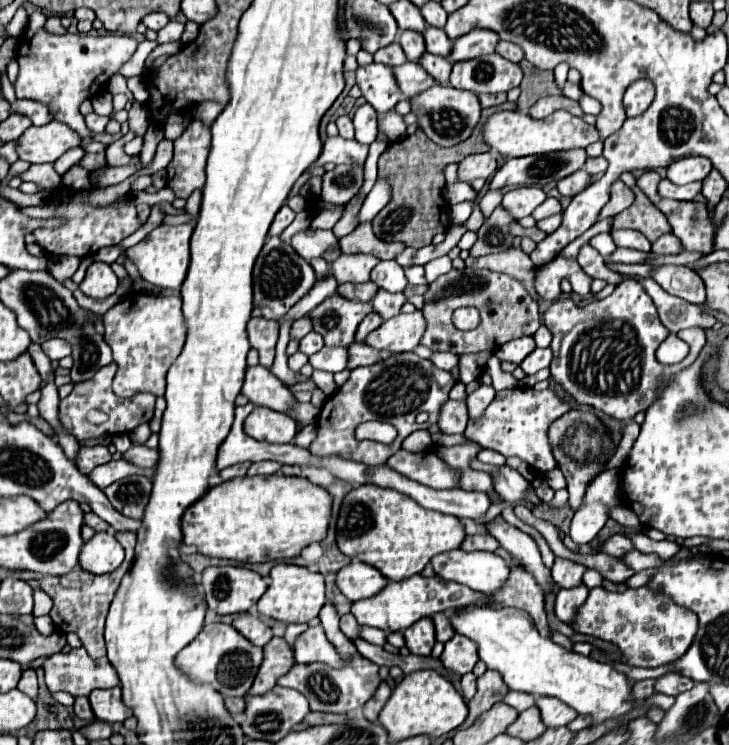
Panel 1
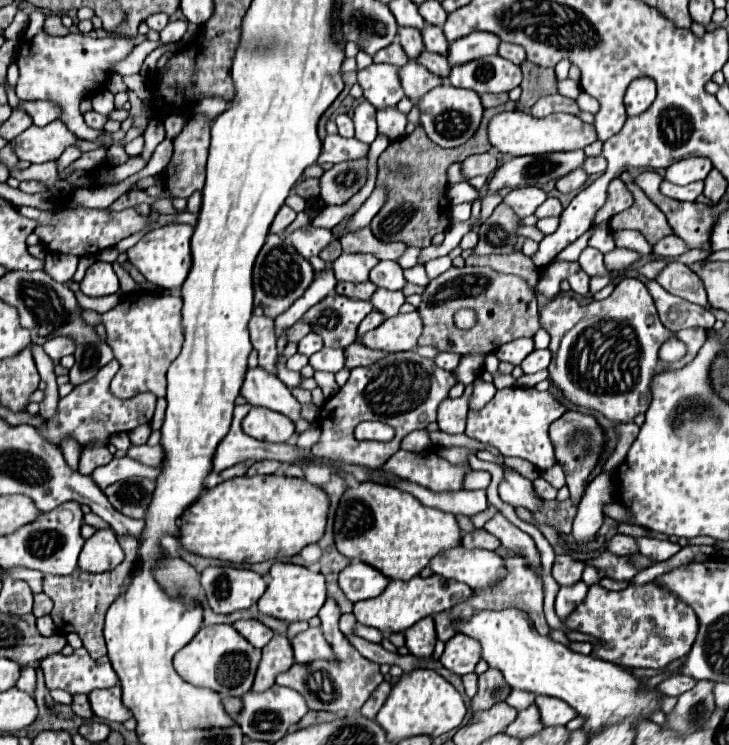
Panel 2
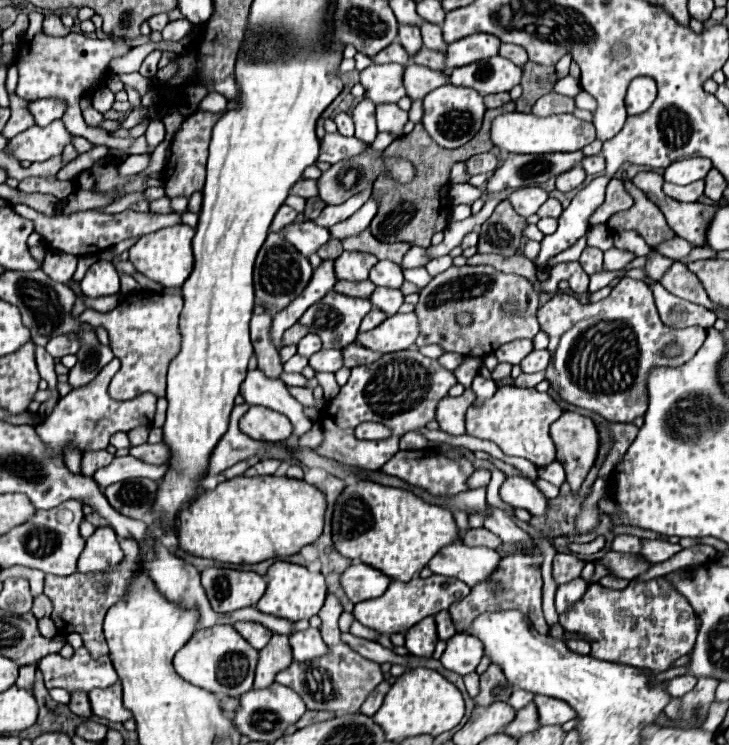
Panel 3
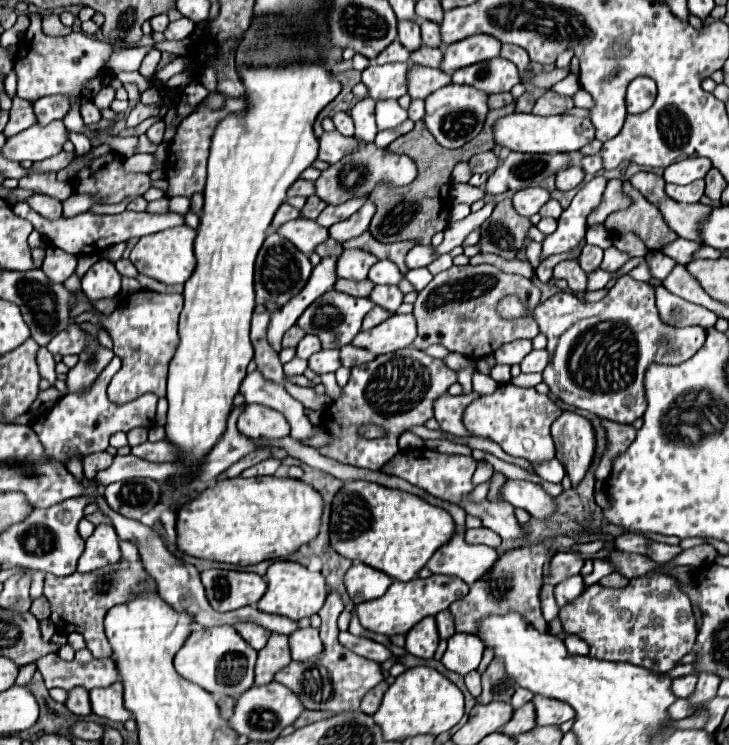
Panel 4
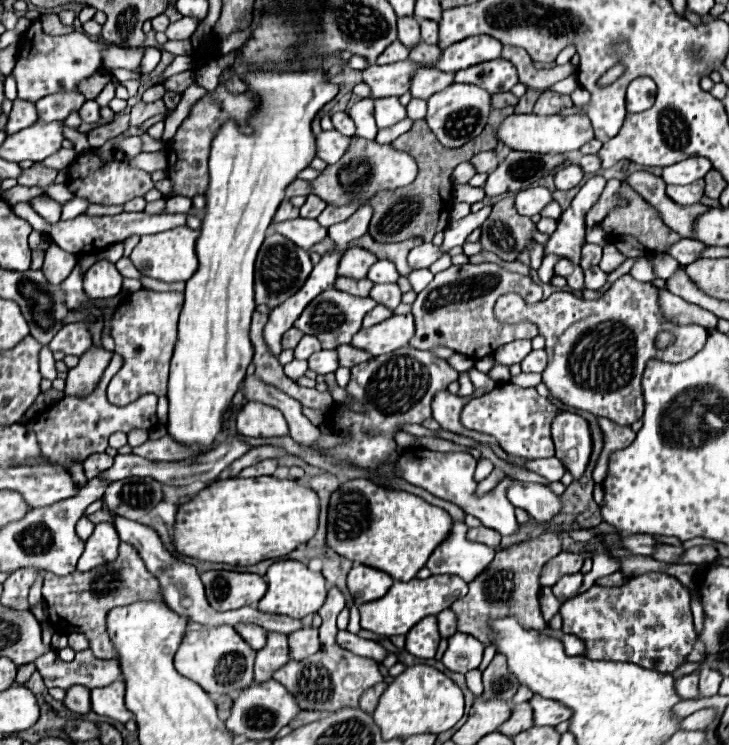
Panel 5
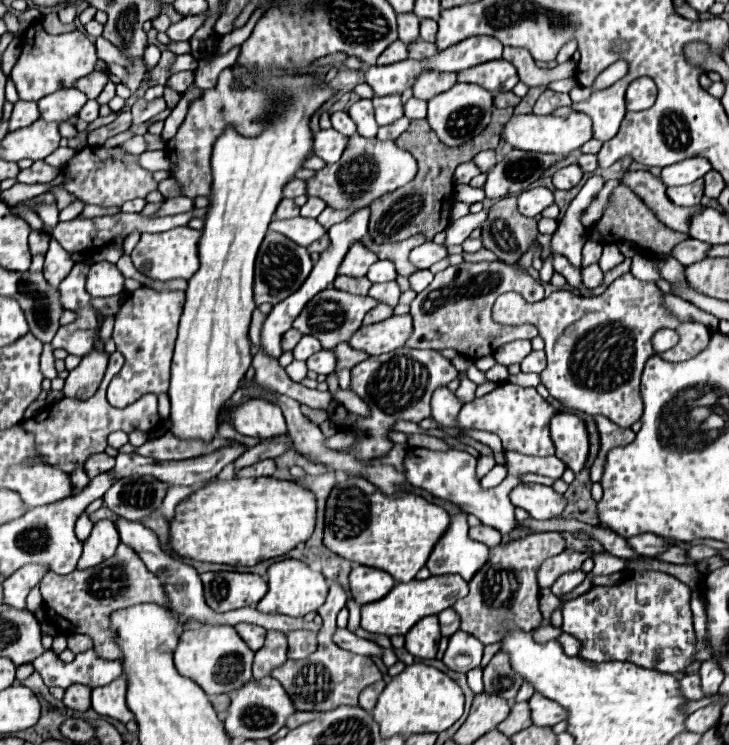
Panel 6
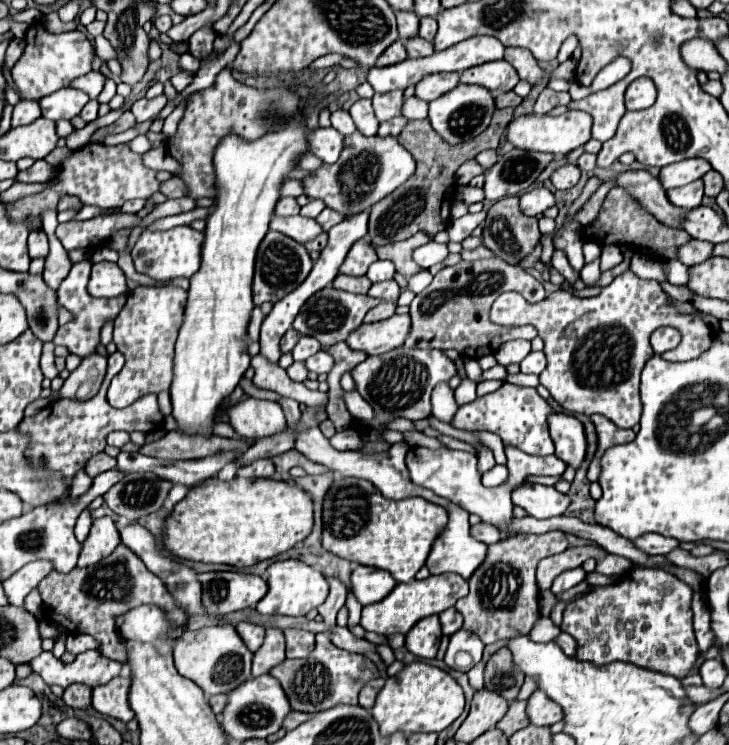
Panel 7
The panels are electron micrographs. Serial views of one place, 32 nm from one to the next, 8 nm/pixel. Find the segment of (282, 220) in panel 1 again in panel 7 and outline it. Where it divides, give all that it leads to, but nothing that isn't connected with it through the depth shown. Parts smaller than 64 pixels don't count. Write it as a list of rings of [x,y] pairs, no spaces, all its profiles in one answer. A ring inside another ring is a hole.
[[[280,198],[274,214],[276,216],[296,216],[300,214],[300,206],[296,204],[296,198]]]

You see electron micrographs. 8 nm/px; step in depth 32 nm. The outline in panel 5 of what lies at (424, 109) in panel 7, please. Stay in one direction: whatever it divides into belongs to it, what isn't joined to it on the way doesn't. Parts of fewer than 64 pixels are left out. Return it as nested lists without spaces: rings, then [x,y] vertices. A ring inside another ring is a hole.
[[[412,98],[410,104],[406,106],[406,110],[408,110],[410,120],[422,120],[426,116],[426,102],[422,102],[418,98]]]

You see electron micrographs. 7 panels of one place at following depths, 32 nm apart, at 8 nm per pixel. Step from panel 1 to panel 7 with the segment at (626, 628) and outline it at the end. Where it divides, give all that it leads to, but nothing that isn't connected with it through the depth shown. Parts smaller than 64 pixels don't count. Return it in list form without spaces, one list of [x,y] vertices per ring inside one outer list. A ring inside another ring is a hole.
[[[632,568],[622,574],[618,584],[596,588],[590,594],[566,604],[560,628],[562,632],[572,634],[580,644],[574,656],[578,660],[592,660],[594,664],[608,664],[616,660],[632,662],[640,668],[684,678],[692,674],[692,666],[698,658],[698,646],[692,630],[690,600],[692,600],[692,588],[682,580],[678,580],[676,576],[654,568]]]

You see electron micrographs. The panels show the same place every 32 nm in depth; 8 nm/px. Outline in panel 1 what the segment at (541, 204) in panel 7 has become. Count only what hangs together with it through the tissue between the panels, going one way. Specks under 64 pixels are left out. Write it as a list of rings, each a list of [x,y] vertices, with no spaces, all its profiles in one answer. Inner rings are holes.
[[[516,188],[504,194],[502,208],[506,208],[514,220],[520,220],[524,216],[530,216],[536,206],[540,206],[546,200],[546,192],[540,188]]]

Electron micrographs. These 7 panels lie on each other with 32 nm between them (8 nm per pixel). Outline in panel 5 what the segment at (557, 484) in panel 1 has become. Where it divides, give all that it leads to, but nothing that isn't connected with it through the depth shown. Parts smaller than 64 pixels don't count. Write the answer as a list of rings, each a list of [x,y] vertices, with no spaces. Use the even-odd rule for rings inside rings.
[[[509,455],[510,464],[513,466],[520,466],[520,469],[530,472],[536,472],[540,476],[544,476],[550,482],[560,482],[564,476],[564,466],[558,458],[548,458],[548,460],[530,460],[527,458],[516,458],[516,456]]]

